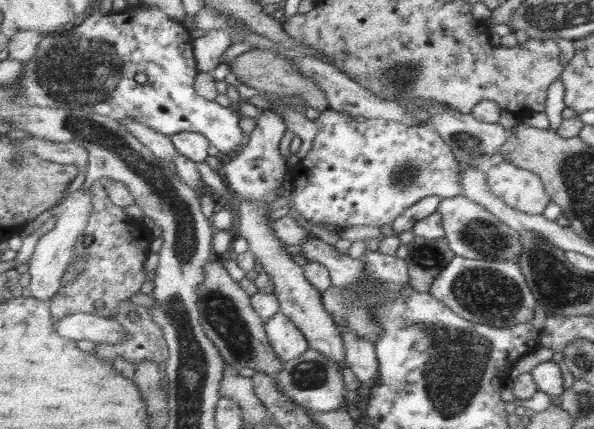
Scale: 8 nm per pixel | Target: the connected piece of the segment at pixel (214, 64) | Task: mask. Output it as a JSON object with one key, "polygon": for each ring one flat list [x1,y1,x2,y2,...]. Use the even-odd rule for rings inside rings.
{"polygon":[[215,29,195,40,194,44,198,68,201,72,213,74,234,41,228,31]]}

